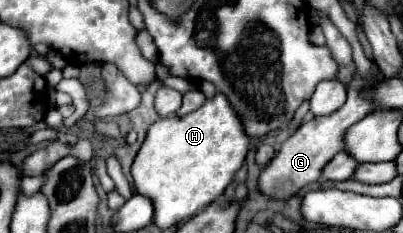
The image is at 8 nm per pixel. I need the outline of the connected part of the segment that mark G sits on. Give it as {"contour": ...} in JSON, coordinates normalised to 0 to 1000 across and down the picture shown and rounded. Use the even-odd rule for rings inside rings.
{"contour":[[[881,318],[876,352],[866,369],[866,421],[861,438],[831,472],[816,498],[787,498],[767,524],[752,524],[732,575],[722,575],[702,618],[697,644],[682,661],[682,678],[648,730],[648,755],[638,773],[638,807],[653,841],[677,850],[677,858],[717,858],[722,841],[732,841],[752,798],[787,781],[797,764],[797,730],[801,712],[841,652],[851,644],[851,575],[856,558],[881,532],[886,515],[896,515],[901,498],[911,498],[911,438],[891,429],[891,378],[901,378],[906,343]]]}

